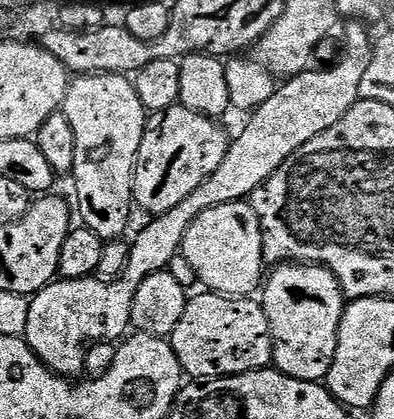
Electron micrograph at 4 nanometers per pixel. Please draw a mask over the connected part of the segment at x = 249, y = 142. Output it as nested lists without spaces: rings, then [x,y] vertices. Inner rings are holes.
[[[361,24],[347,25],[345,49],[342,50],[337,64],[331,65],[330,68],[321,68],[318,72],[306,70],[300,76],[288,77],[287,82],[282,83],[285,85],[282,88],[280,85],[273,91],[271,98],[267,98],[263,106],[252,109],[250,116],[253,117],[246,122],[245,129],[235,136],[227,152],[227,158],[223,158],[219,170],[215,170],[215,174],[211,174],[200,186],[191,190],[191,194],[187,194],[187,198],[183,198],[183,202],[179,202],[175,210],[167,210],[162,216],[153,216],[150,224],[138,234],[137,241],[135,239],[132,241],[129,262],[120,276],[102,278],[94,274],[74,280],[57,278],[52,284],[39,290],[29,301],[30,318],[27,320],[23,335],[33,347],[33,352],[57,375],[66,378],[80,377],[82,375],[80,372],[85,368],[85,360],[87,364],[92,345],[120,341],[130,331],[133,323],[133,303],[142,282],[153,272],[164,272],[168,269],[170,262],[181,251],[181,243],[185,240],[187,230],[191,230],[191,222],[195,222],[195,218],[199,218],[203,210],[211,210],[220,204],[230,204],[236,200],[252,197],[258,188],[265,187],[266,182],[275,174],[275,170],[279,170],[279,166],[287,162],[287,158],[294,156],[303,146],[307,146],[311,138],[323,134],[323,130],[331,130],[331,126],[335,126],[335,122],[339,122],[339,118],[343,118],[343,114],[347,114],[347,110],[351,110],[351,106],[355,106],[361,99],[359,86],[363,82],[363,74],[367,74],[367,66],[371,66],[372,57],[373,44],[371,36],[369,40],[368,30]]]

